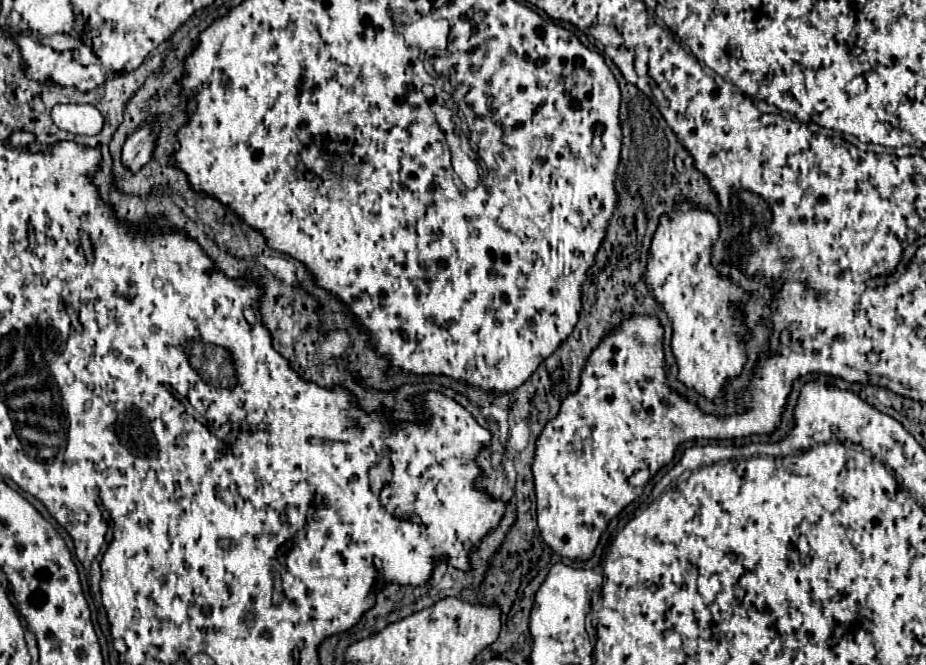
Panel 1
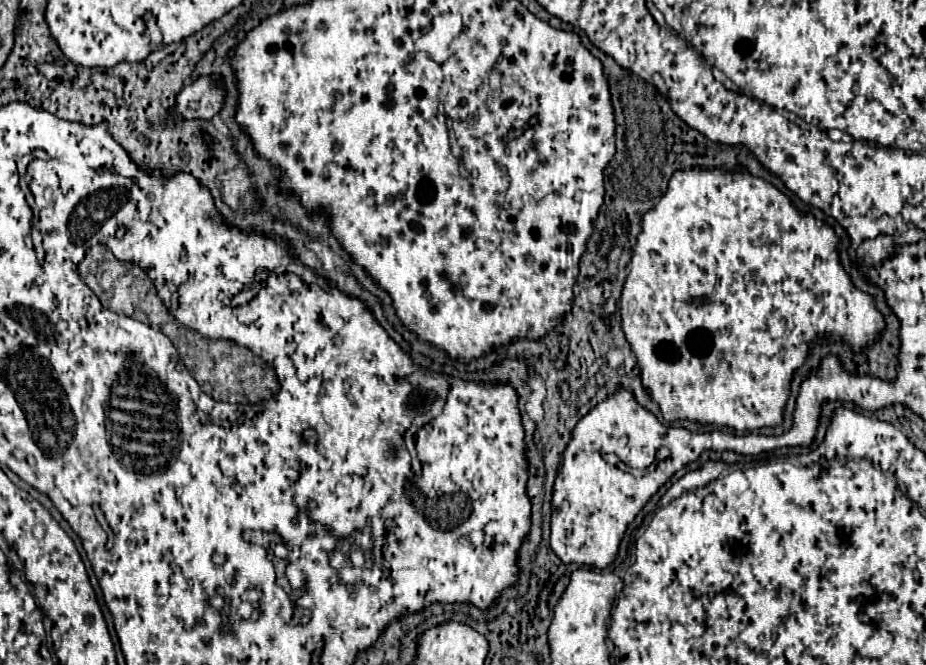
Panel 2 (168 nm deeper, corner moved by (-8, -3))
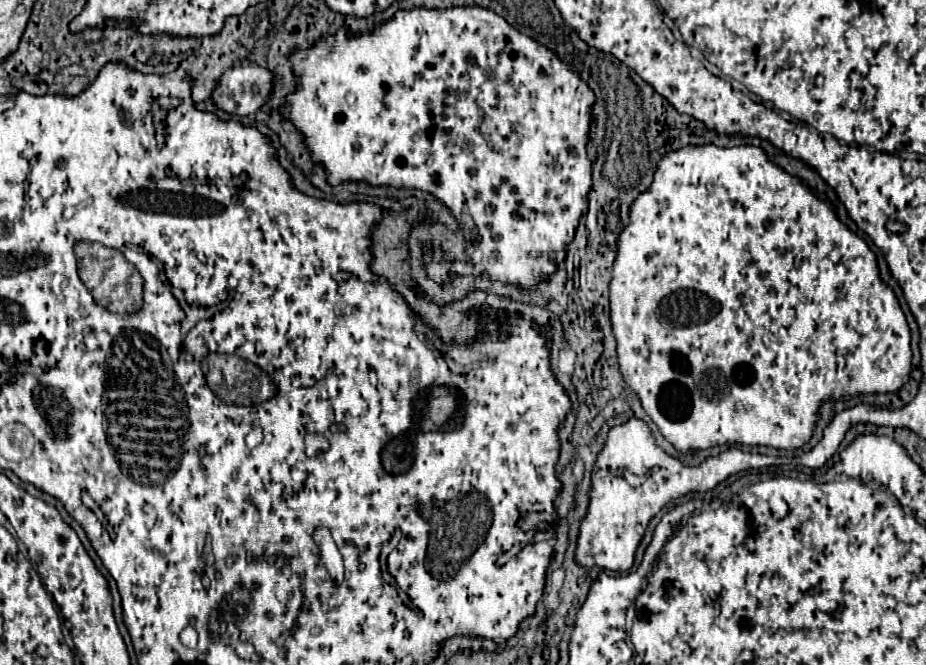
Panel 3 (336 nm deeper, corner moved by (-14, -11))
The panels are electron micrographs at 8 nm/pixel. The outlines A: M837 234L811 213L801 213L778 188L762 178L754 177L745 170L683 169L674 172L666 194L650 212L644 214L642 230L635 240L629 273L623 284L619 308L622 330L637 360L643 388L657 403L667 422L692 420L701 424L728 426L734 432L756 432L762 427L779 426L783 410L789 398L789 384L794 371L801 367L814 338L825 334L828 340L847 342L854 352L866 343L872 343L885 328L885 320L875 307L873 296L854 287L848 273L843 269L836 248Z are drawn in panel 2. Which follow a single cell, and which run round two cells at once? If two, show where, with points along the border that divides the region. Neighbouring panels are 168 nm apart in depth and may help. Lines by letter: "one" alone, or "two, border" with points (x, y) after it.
A: one

